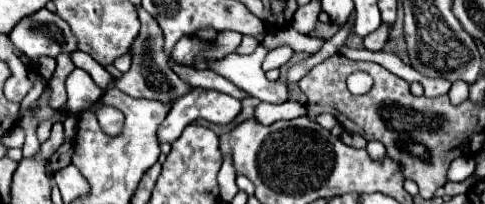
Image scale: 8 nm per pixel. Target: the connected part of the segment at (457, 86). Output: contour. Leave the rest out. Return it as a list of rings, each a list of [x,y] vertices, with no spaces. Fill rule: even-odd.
[[[457,81],[449,89],[449,99],[453,105],[459,105],[461,101],[465,101],[467,95],[469,95],[469,85],[465,81]]]

